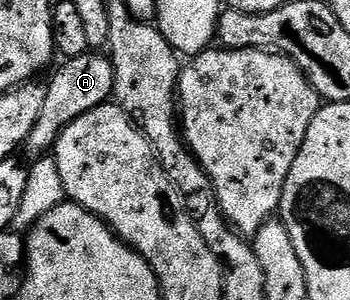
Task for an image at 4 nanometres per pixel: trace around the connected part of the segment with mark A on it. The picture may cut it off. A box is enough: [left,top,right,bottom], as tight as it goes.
[23,51,113,159]

